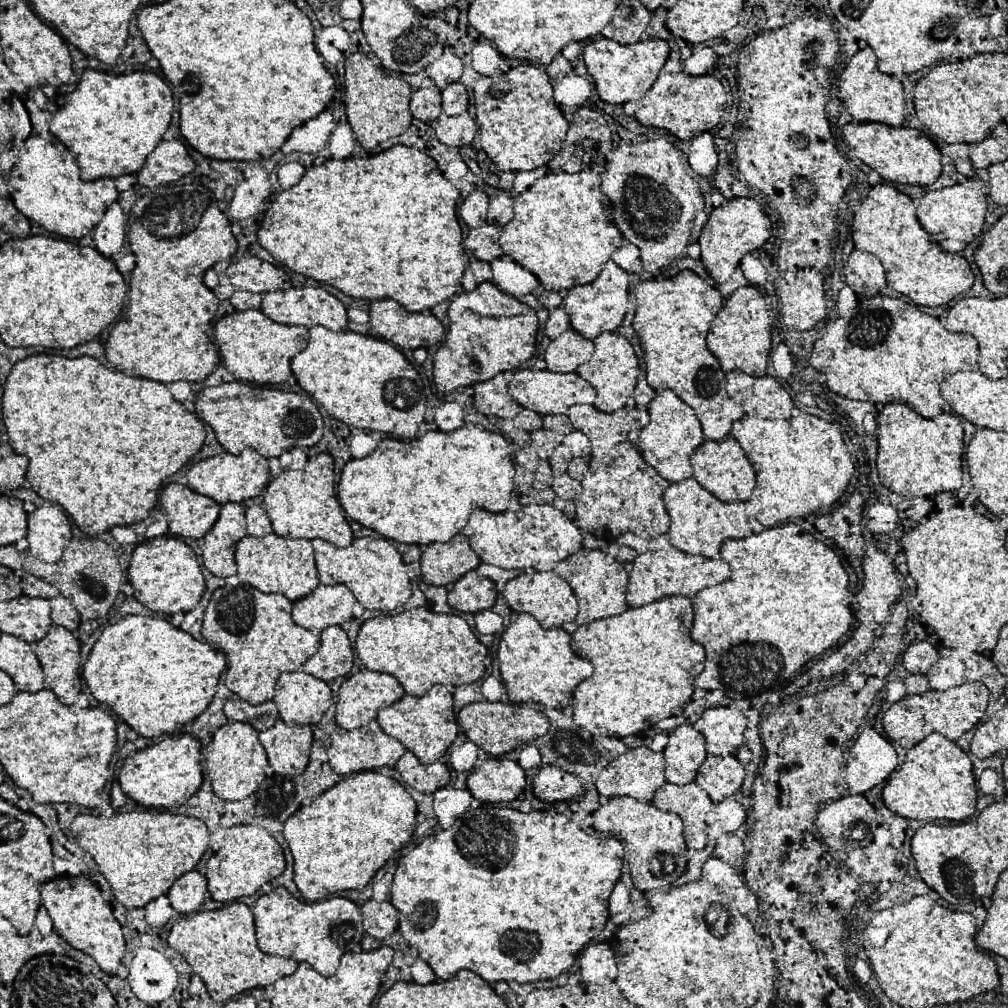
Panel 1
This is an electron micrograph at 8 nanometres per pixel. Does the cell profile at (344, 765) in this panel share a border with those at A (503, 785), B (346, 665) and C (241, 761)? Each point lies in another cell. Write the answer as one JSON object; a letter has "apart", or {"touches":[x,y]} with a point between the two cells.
{"A":"apart","B":"apart","C":"apart"}

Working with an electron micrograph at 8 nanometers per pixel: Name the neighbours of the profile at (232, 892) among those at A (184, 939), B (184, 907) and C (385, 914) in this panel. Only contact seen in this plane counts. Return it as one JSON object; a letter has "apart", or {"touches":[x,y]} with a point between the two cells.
{"A":{"touches":[235,899]},"B":{"touches":[206,882]},"C":"apart"}

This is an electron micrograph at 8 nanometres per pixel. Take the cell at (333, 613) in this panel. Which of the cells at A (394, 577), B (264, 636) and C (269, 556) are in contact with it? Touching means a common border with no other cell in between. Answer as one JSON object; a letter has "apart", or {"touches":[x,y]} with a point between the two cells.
{"A":{"touches":[343,585]},"B":{"touches":[297,624]},"C":{"touches":[305,595]}}

